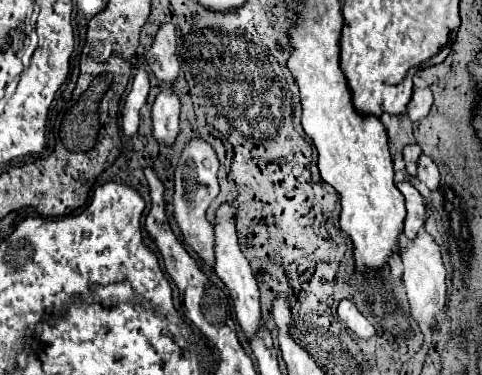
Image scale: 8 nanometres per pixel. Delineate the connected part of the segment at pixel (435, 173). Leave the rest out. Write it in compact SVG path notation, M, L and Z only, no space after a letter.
M427 155L419 157L419 173L417 173L417 177L431 191L437 189L437 185L439 185L439 169L437 169L437 165L435 165L435 161L431 157L427 157Z

